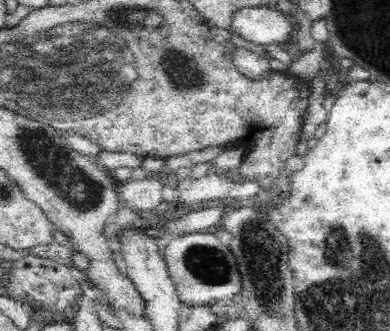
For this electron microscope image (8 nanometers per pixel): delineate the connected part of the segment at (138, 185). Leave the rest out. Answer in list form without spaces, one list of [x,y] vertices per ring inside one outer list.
[[[157,176],[118,184],[121,201],[134,210],[148,211],[154,217],[154,210],[162,203],[163,185]]]

